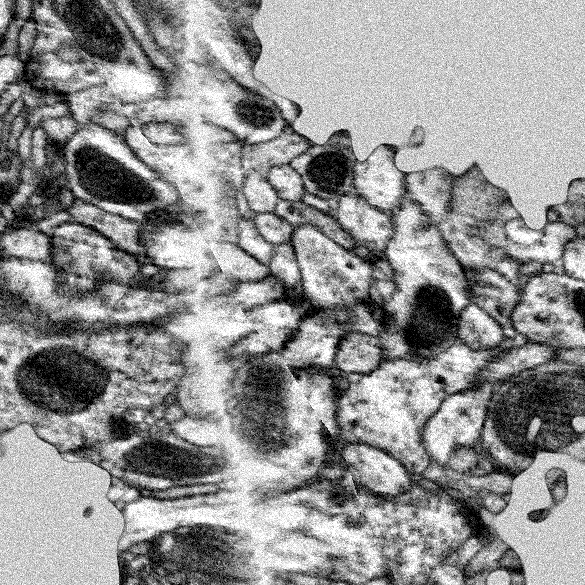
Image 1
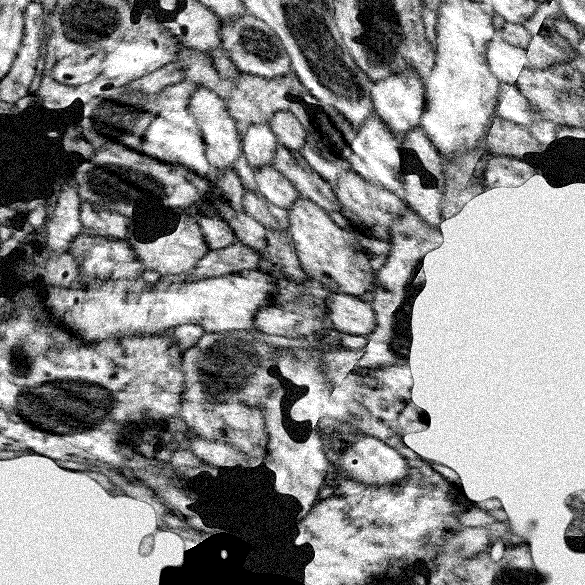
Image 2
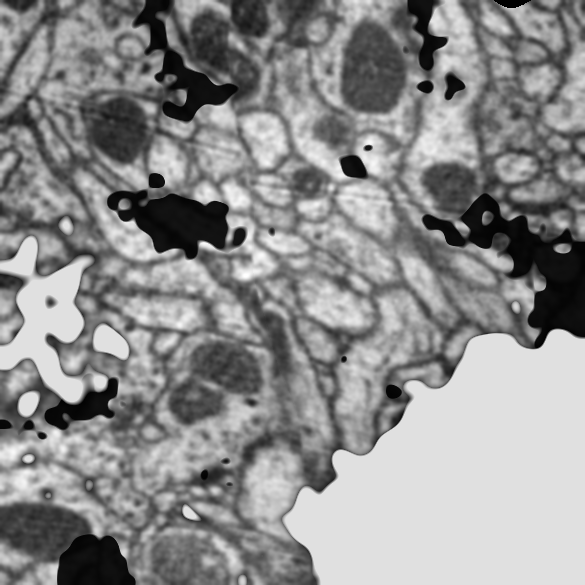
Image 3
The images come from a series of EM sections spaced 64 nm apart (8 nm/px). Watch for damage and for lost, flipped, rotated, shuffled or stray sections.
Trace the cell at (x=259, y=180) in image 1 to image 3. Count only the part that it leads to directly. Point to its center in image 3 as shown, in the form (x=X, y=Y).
(x=236, y=198)

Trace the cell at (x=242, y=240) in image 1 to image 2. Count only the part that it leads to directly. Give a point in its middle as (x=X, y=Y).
(x=269, y=216)

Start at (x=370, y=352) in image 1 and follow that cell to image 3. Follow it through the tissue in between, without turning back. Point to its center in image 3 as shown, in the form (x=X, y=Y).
(x=321, y=345)

